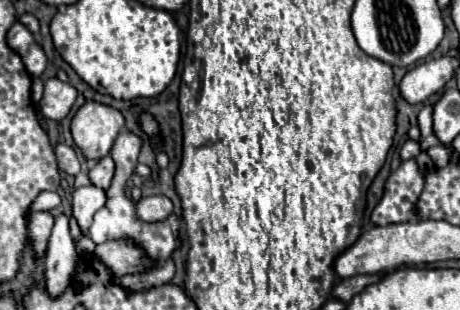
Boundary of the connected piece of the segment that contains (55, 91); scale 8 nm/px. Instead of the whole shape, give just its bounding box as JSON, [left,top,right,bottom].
[40,78,76,120]

